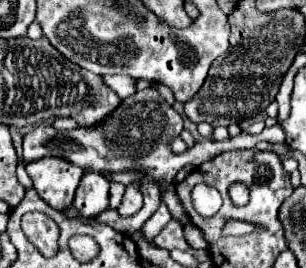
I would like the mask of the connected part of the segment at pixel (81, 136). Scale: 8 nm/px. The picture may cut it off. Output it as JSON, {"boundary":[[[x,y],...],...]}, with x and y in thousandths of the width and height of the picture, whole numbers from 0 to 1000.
{"boundary":[[[497,328],[458,336],[438,358],[418,358],[412,373],[392,381],[392,396],[346,433],[314,470],[288,478],[242,478],[242,485],[183,485],[176,470],[111,470],[85,507],[78,507],[78,604],[105,604],[144,582],[190,582],[209,597],[229,597],[235,612],[261,627],[294,627],[294,634],[327,634],[327,642],[484,642],[477,657],[503,657],[516,672],[516,701],[529,716],[529,746],[549,769],[562,813],[575,813],[601,843],[601,888],[608,903],[641,925],[641,933],[680,933],[673,896],[660,896],[660,866],[621,836],[621,813],[608,806],[575,709],[562,694],[562,664],[595,619],[624,616],[637,627],[647,612],[690,597],[719,575],[781,556],[833,552],[846,526],[869,526],[882,537],[928,534],[935,500],[922,474],[905,463],[882,478],[866,478],[843,504],[820,504],[791,493],[761,515],[732,526],[683,519],[637,534],[618,563],[592,575],[569,575],[556,560],[556,530],[582,515],[595,493],[595,440],[575,410],[562,410],[556,388],[542,388],[523,351]]]}

